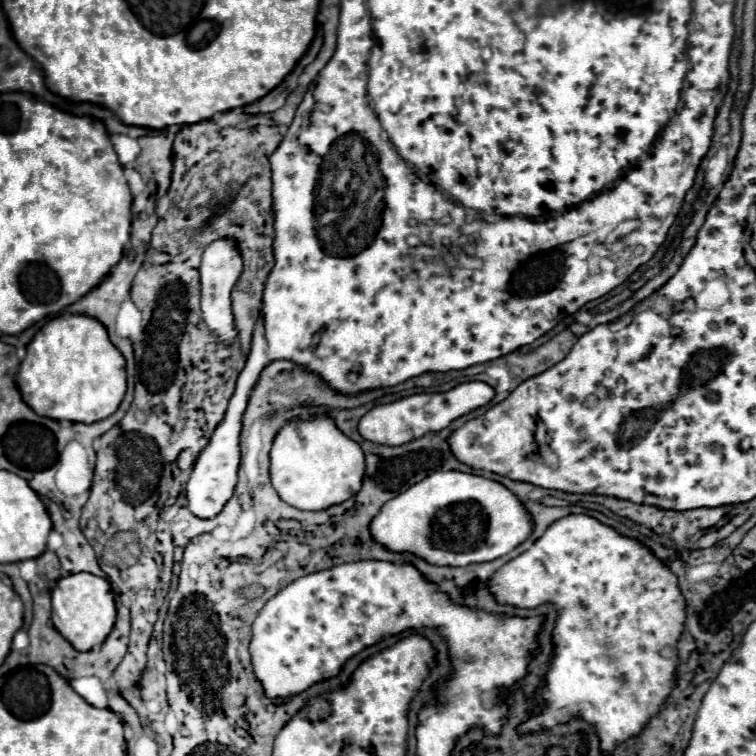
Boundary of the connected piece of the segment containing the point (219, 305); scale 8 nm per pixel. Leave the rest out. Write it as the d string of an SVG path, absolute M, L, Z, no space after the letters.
M216 240L212 242L206 252L202 254L200 264L200 278L202 278L202 316L208 324L208 330L222 342L230 342L236 336L234 322L232 322L232 308L230 308L230 292L242 272L242 258L236 250L234 240Z

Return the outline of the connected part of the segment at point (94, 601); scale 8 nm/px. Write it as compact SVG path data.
M78 572L70 574L66 578L60 578L58 584L52 590L52 622L56 630L80 652L86 652L94 648L96 644L102 644L106 636L110 634L116 620L116 602L114 594L110 590L108 580Z

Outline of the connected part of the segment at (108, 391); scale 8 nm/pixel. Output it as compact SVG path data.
M64 314L48 320L32 338L16 382L22 400L38 416L92 424L108 418L120 406L126 392L126 362L96 318Z

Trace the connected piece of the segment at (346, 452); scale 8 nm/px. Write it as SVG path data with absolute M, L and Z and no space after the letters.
M328 414L286 422L270 450L272 486L286 504L298 510L324 510L348 500L360 490L364 468L362 448Z

